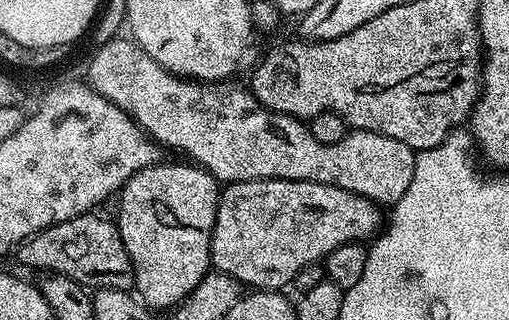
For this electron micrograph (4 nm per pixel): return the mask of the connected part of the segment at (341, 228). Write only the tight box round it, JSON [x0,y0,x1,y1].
[210,178,384,291]

